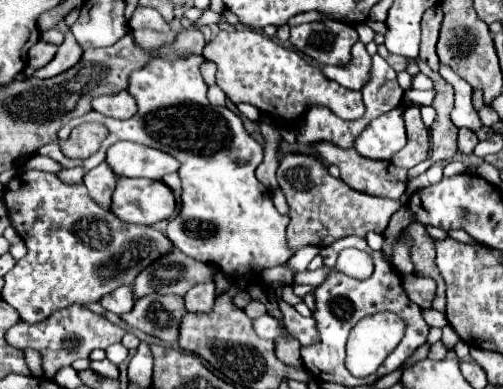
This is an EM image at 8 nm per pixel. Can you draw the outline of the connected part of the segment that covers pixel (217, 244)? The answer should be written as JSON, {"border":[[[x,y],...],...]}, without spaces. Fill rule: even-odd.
{"border":[[[190,56],[178,62],[156,58],[130,76],[128,92],[138,102],[138,112],[132,118],[114,120],[98,112],[88,112],[82,118],[70,120],[58,132],[58,138],[66,140],[78,124],[106,124],[108,136],[94,156],[70,160],[58,144],[46,144],[38,154],[60,162],[64,168],[84,166],[90,170],[104,160],[106,148],[118,140],[164,150],[180,162],[178,174],[182,180],[182,208],[180,214],[170,220],[166,236],[190,258],[206,264],[212,262],[228,276],[238,274],[238,278],[250,278],[294,256],[286,244],[286,226],[290,218],[276,210],[268,188],[254,176],[256,166],[262,162],[262,146],[246,132],[242,118],[228,108],[212,110],[208,104],[200,64],[202,56]],[[238,160],[244,160],[244,164],[238,164]]]}

